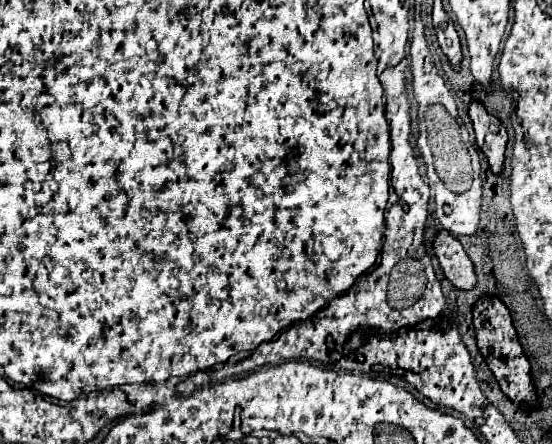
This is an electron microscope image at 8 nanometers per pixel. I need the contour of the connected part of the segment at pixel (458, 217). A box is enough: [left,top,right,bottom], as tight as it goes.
[416,132,481,236]

